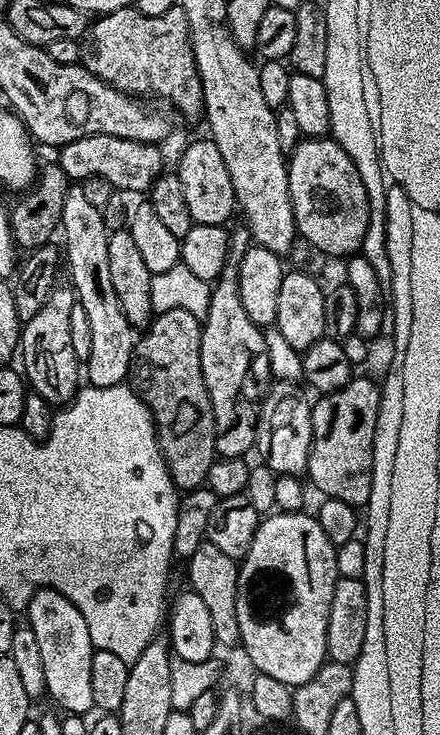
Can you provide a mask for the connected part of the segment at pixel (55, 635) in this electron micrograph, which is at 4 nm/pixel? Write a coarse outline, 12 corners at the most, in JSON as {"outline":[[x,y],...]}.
{"outline":[[58,590],[30,598],[47,695],[68,714],[93,711],[92,639]]}

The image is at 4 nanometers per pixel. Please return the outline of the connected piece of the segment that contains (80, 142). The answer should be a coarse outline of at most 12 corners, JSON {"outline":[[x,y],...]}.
{"outline":[[88,135],[60,148],[74,182],[96,175],[145,193],[163,171],[155,144]]}

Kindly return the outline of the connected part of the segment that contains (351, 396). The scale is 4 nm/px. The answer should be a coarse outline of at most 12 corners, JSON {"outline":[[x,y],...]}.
{"outline":[[353,375],[312,404],[307,479],[367,505],[379,383]]}

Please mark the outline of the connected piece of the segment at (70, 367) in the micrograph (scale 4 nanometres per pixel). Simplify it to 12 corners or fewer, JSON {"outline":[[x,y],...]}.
{"outline":[[57,285],[21,327],[23,375],[53,406],[82,378],[71,341],[75,292]]}

